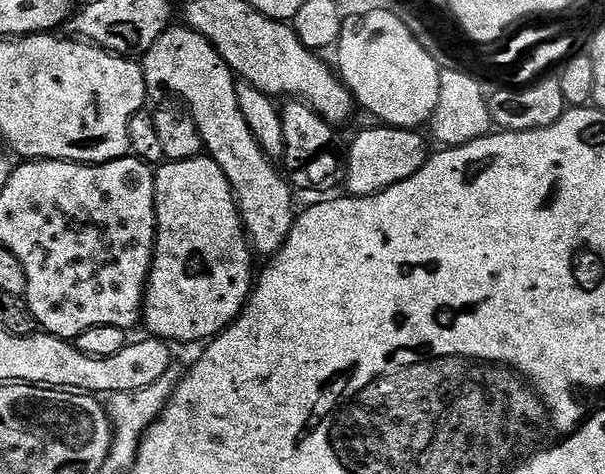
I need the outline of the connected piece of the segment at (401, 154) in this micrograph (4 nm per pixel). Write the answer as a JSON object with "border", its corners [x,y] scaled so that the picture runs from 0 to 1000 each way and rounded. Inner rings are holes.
{"border":[[[620,262],[615,274],[600,274],[570,316],[570,401],[579,416],[608,418],[633,401],[676,380],[702,348],[709,331],[706,300],[686,270],[661,270]]]}

